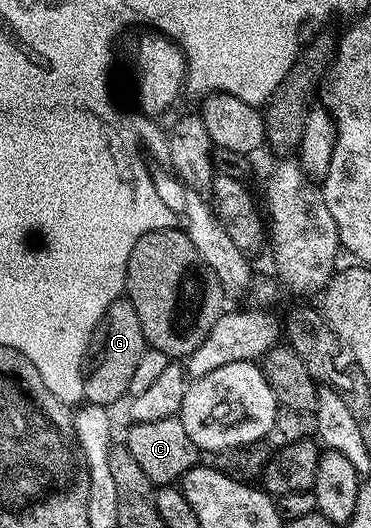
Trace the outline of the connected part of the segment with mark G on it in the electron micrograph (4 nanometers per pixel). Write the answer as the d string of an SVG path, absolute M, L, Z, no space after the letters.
M120 297L108 305L104 317L100 317L98 328L90 340L88 370L84 375L84 399L87 404L109 408L117 399L127 398L132 376L140 357L148 350L144 329L140 329L140 317L132 309L132 301Z

